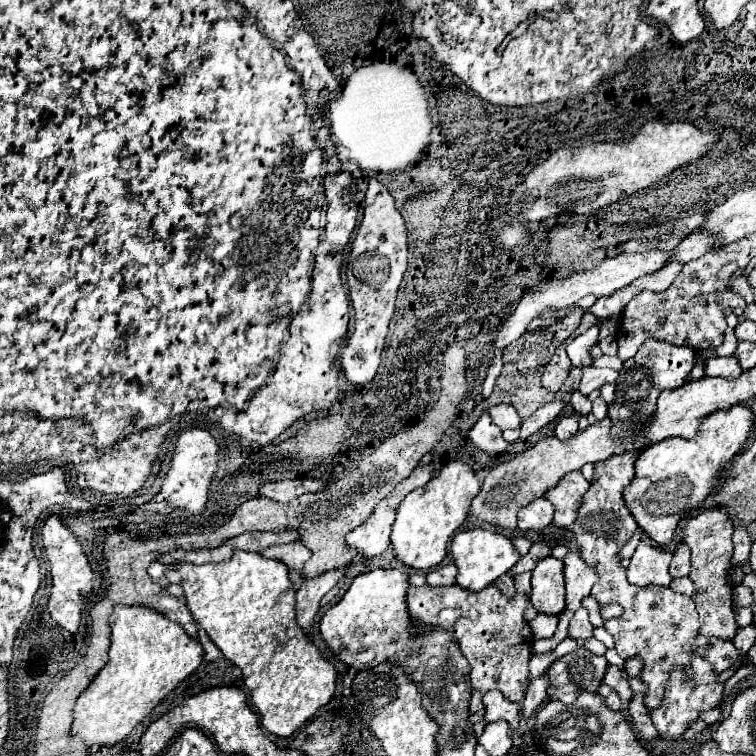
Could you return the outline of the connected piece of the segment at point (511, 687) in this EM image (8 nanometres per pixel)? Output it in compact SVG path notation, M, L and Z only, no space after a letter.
M493 584L481 592L469 592L457 586L447 586L447 588L435 588L435 586L409 586L407 590L407 610L409 610L409 618L411 624L425 624L425 626L433 626L433 628L443 628L449 636L455 638L455 642L459 644L463 656L467 658L469 666L471 666L471 704L469 704L469 712L471 714L485 714L485 706L483 706L483 696L489 690L499 690L503 692L503 696L515 704L521 704L523 696L525 696L525 688L529 684L529 668L527 662L531 658L531 650L533 650L533 632L529 628L529 624L523 618L523 610L527 606L527 596L525 594L515 594L513 598L505 598Z

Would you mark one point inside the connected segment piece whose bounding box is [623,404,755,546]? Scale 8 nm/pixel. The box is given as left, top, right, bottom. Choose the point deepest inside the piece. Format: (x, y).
(675, 476)

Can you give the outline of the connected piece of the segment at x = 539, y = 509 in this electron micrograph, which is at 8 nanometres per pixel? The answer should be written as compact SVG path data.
M537 498L529 502L517 514L517 528L519 530L541 530L553 518L553 506L545 498Z

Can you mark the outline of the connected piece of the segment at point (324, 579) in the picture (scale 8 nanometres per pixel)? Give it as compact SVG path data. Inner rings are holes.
M329 570L317 578L311 578L311 580L303 580L301 588L297 590L297 624L309 632L311 624L313 624L313 618L317 616L319 612L319 600L343 578L345 570Z

